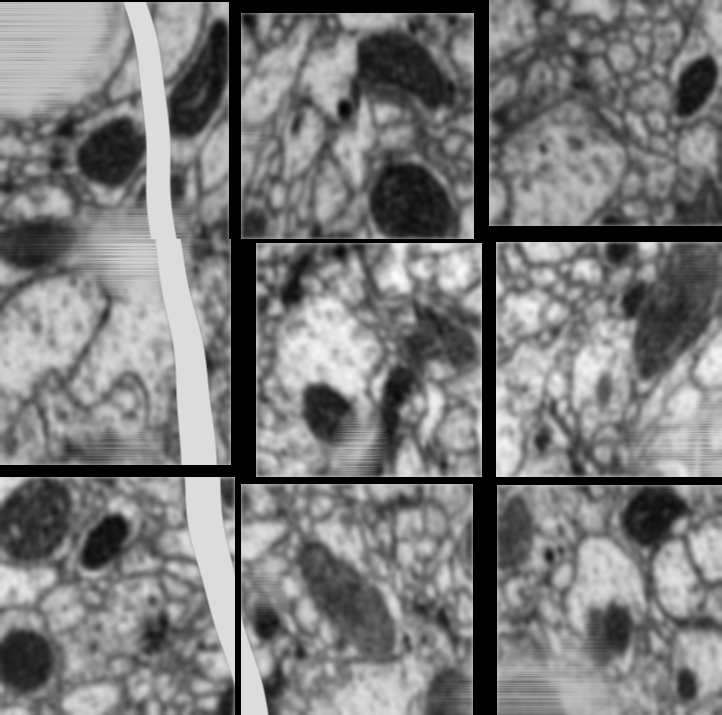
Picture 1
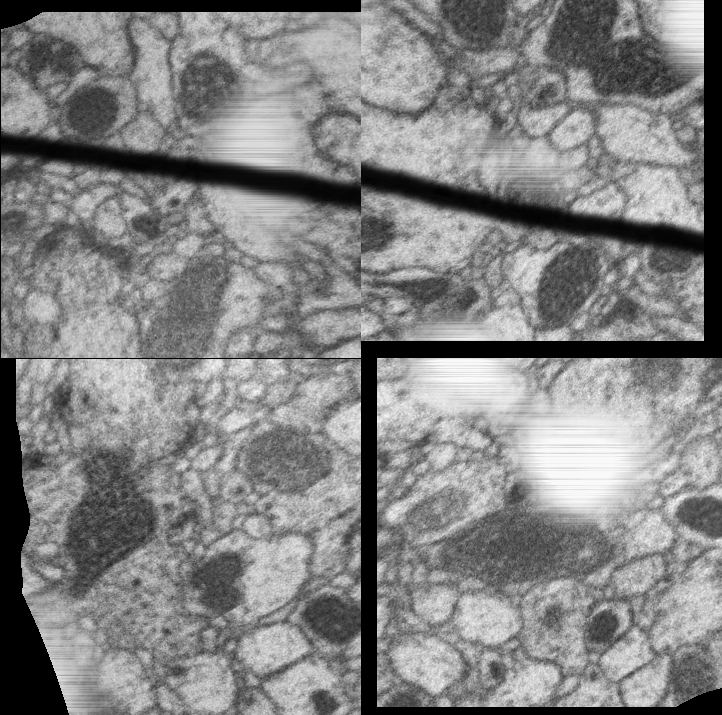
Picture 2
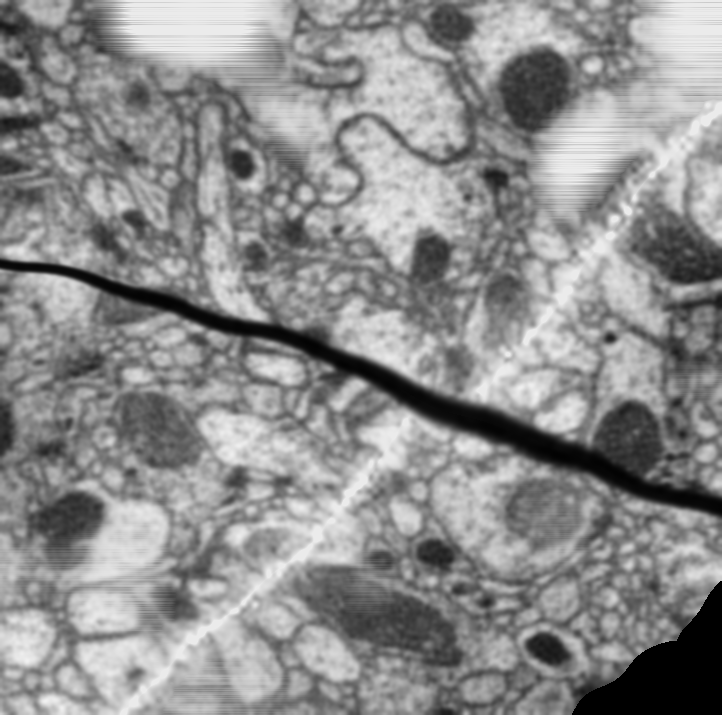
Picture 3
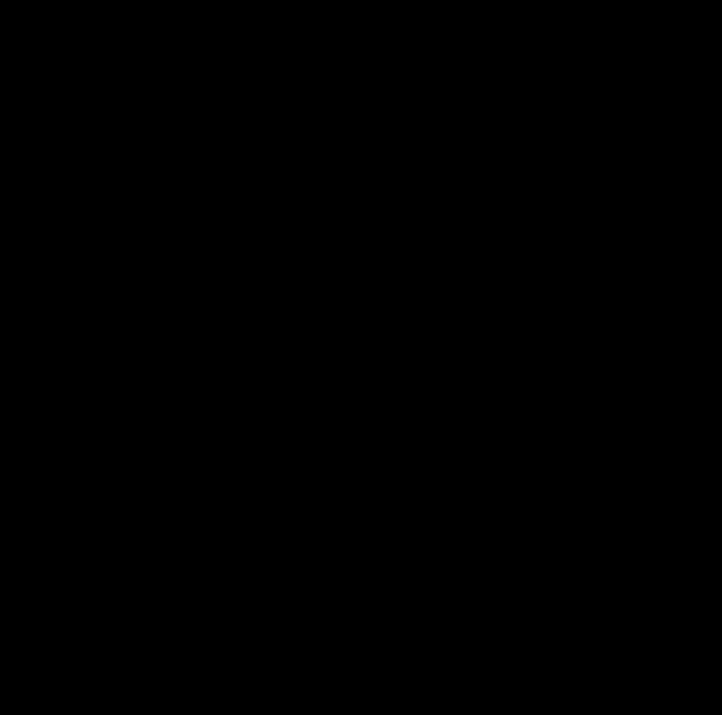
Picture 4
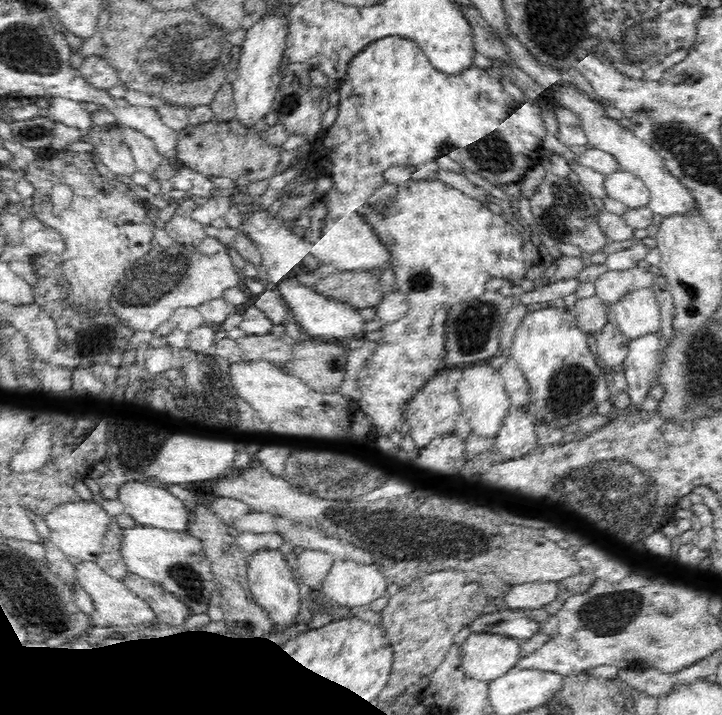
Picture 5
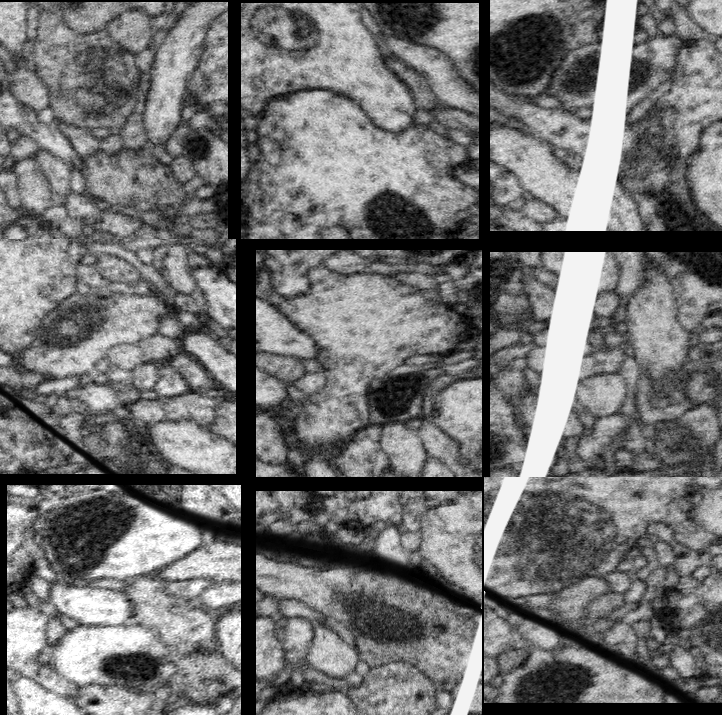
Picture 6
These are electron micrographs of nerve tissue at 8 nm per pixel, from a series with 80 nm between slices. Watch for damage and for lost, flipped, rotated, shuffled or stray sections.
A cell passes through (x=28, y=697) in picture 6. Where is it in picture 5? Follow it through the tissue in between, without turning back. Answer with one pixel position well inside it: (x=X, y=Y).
(x=117, y=605)

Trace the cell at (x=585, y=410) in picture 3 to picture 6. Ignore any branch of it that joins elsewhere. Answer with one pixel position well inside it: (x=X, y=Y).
(x=602, y=396)

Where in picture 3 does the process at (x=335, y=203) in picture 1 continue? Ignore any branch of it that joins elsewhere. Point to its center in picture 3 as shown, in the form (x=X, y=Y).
(x=533, y=391)

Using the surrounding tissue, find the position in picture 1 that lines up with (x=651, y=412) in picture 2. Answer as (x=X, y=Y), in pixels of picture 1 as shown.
(x=584, y=140)

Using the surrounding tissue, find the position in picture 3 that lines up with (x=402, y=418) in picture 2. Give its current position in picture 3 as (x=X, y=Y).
(x=266, y=453)

